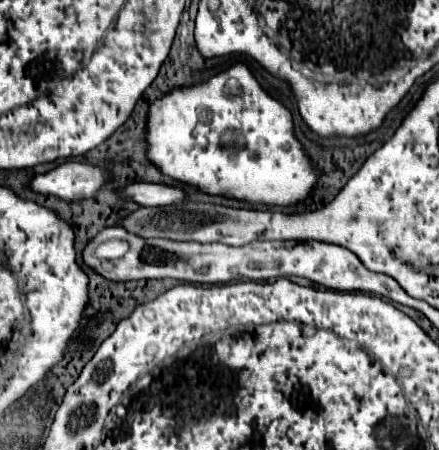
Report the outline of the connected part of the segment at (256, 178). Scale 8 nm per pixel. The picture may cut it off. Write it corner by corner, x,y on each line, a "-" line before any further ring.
234,64
230,70
204,84
176,90
152,102
146,140
150,144
148,160
166,176
184,184
194,184
210,194
226,194
256,204
290,206
304,200
318,178
318,172
310,168
302,146
292,134
290,110
272,100
244,64

